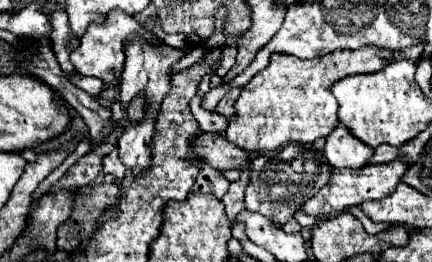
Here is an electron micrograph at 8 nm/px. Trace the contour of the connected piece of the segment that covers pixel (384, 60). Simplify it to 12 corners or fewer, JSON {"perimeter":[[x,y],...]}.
{"perimeter":[[394,50],[272,54],[218,134],[252,154],[338,124],[330,86]]}

